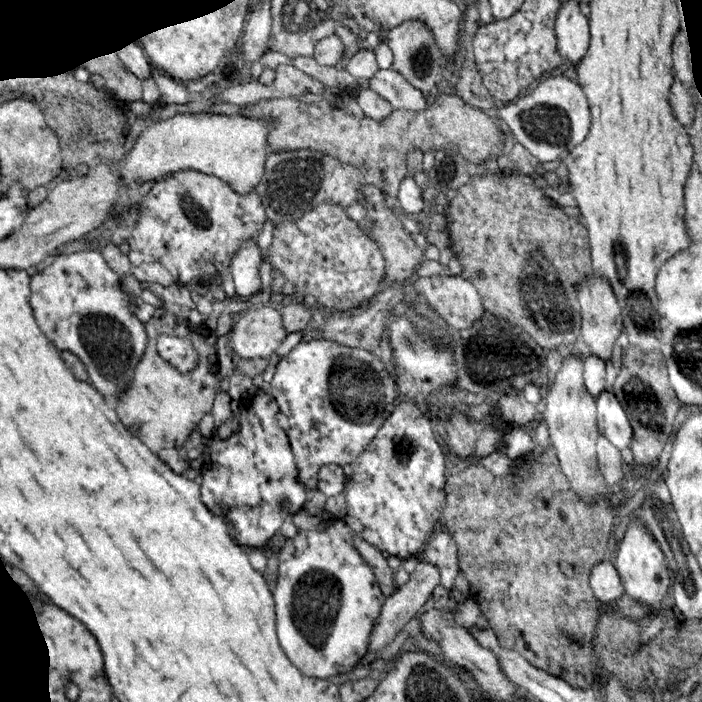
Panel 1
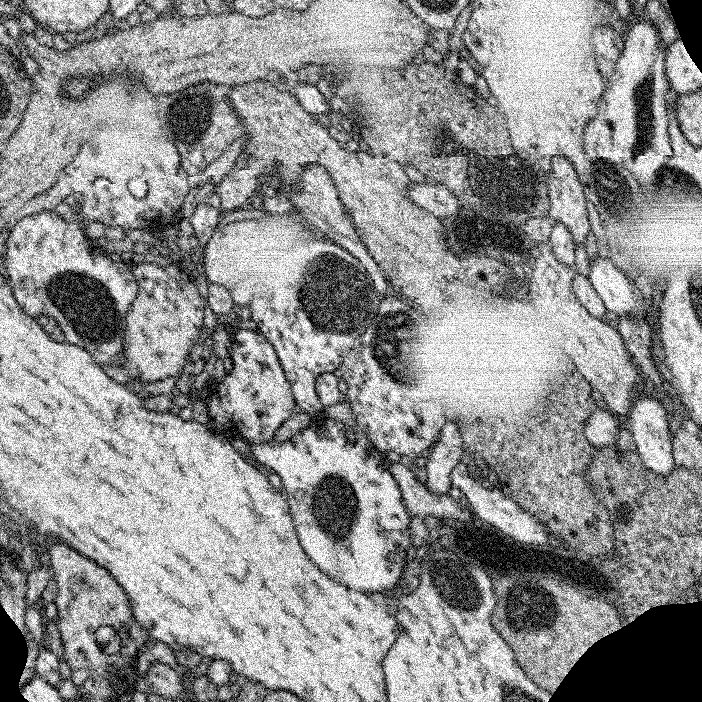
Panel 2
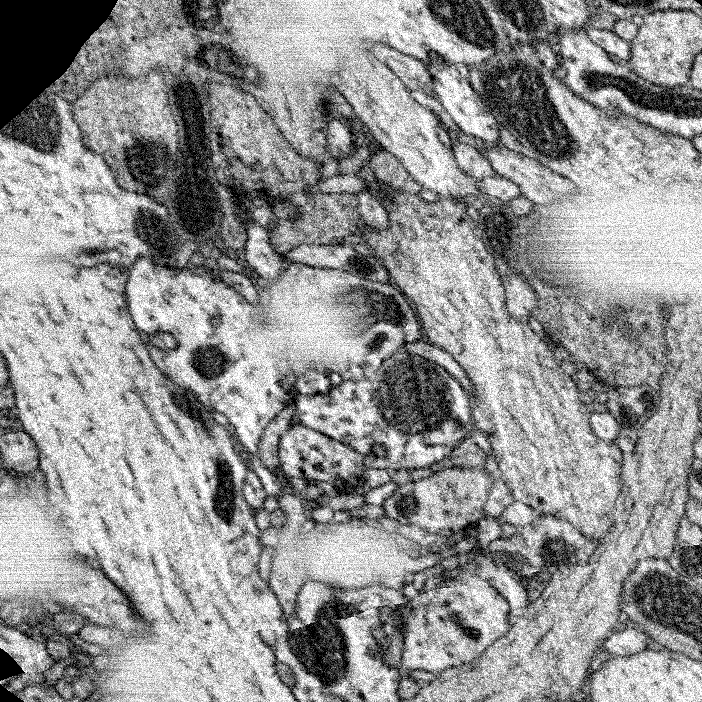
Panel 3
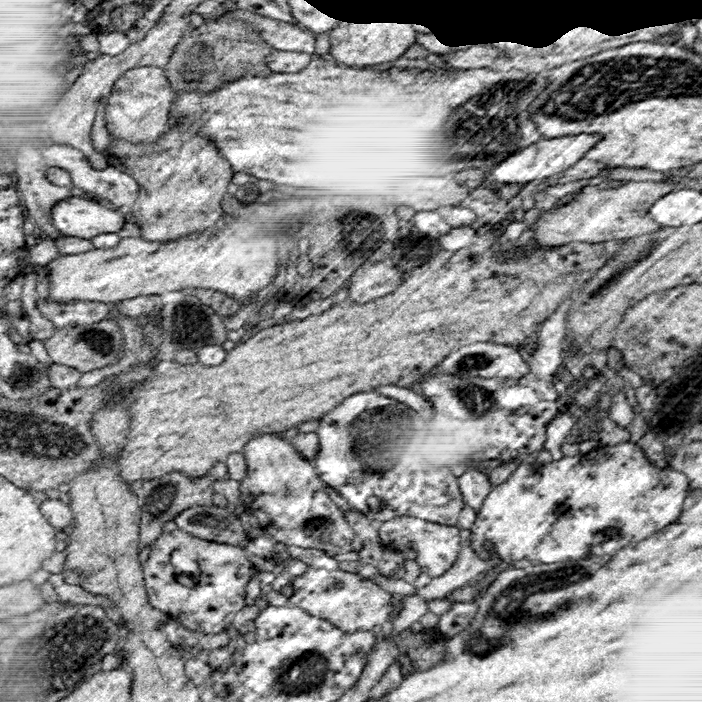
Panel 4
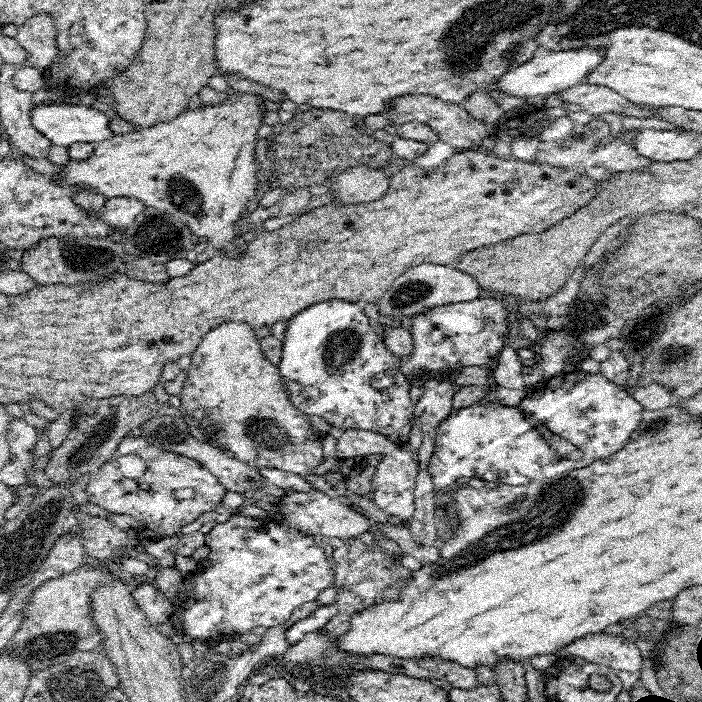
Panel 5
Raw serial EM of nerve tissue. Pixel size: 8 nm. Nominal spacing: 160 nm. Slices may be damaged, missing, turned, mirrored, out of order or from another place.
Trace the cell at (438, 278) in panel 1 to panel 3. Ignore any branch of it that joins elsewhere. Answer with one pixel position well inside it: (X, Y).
(520, 298)

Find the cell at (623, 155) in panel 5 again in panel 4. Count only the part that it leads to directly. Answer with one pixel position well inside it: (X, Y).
(597, 216)

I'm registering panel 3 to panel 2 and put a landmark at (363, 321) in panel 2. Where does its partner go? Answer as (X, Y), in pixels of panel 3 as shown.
(398, 371)

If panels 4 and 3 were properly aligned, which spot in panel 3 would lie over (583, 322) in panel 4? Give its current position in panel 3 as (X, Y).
(310, 178)

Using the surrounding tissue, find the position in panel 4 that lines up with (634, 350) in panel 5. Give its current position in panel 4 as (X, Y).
(680, 417)

